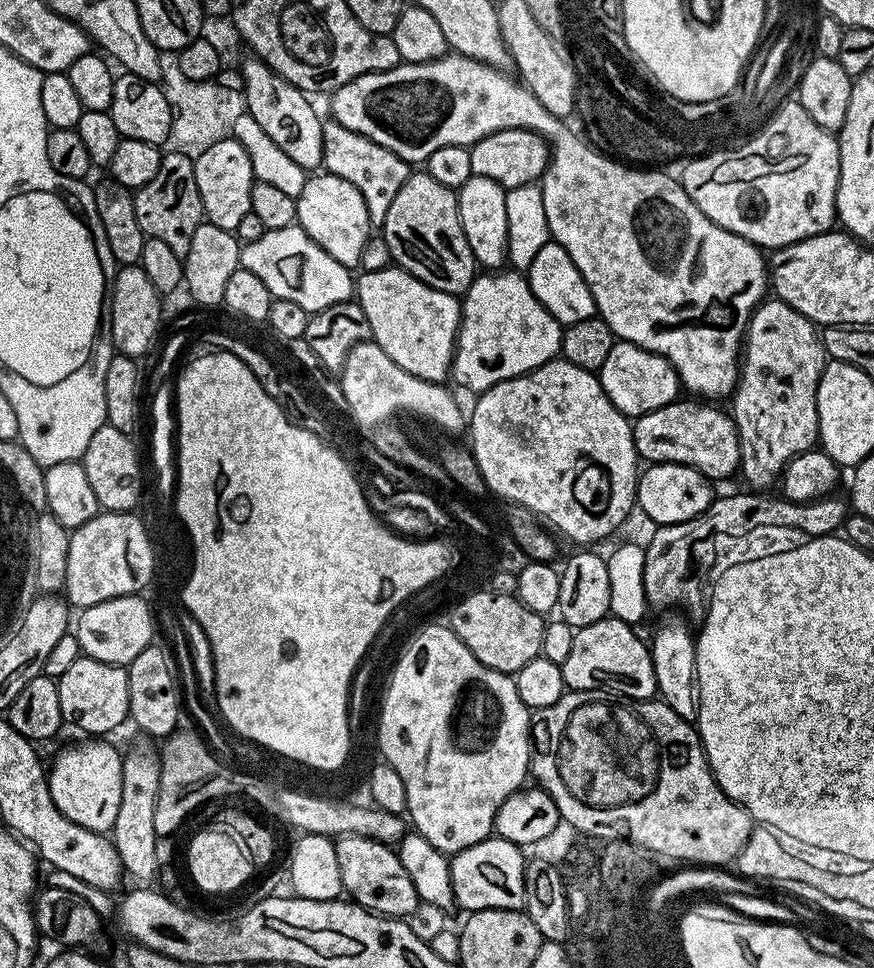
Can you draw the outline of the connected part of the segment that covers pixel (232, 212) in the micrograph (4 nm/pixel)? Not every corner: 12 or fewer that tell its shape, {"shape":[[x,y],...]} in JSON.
{"shape":[[214,142],[194,160],[207,223],[235,232],[252,211],[242,142]]}

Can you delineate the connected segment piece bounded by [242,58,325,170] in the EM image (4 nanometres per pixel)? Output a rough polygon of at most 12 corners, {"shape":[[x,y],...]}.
{"shape":[[261,60],[242,64],[247,115],[306,170],[325,121]]}

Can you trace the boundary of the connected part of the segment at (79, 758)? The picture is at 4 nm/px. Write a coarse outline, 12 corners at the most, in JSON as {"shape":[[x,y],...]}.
{"shape":[[112,744],[50,764],[54,806],[108,834],[122,802],[122,752]]}

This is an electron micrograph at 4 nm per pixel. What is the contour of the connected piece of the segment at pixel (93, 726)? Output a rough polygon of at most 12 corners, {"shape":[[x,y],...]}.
{"shape":[[82,654],[59,676],[64,724],[112,732],[129,719],[127,667]]}

